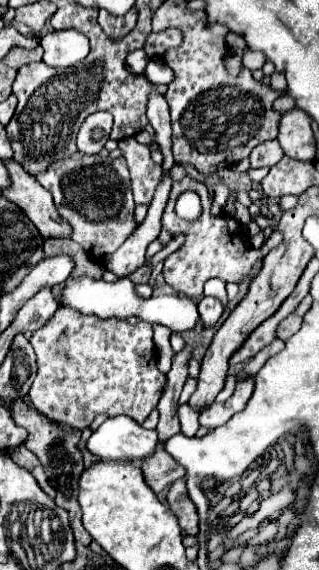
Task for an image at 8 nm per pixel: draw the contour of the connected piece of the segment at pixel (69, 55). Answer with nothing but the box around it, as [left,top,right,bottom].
[41,30,89,68]

